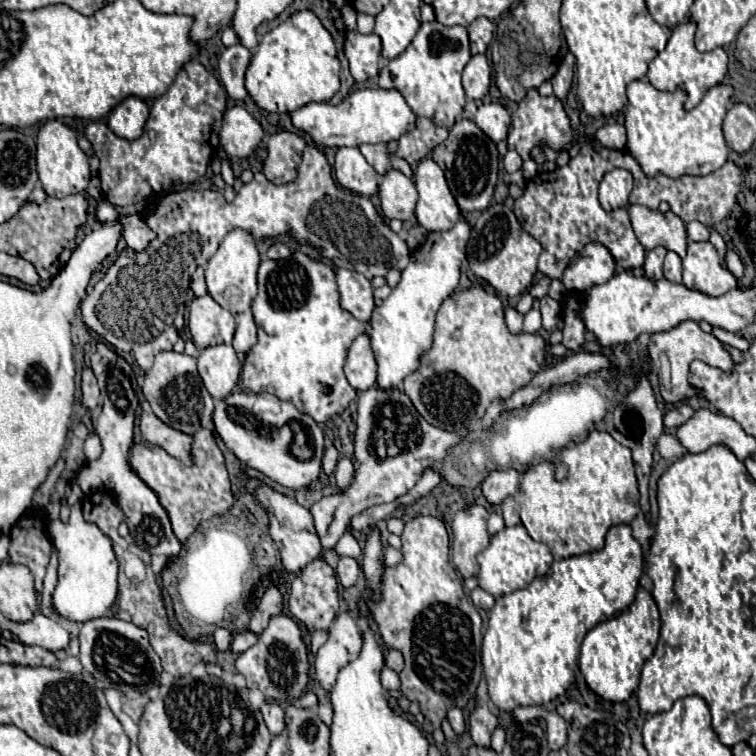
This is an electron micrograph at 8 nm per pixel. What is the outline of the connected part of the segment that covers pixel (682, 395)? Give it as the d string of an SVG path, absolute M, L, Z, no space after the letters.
M681 322L677 328L673 330L667 330L667 332L659 332L659 334L653 334L653 344L667 354L669 362L671 362L671 394L663 394L665 400L669 404L675 404L679 400L685 400L685 398L693 398L693 396L699 396L699 392L695 392L695 388L691 388L689 384L689 364L693 360L701 360L713 368L721 368L723 372L731 372L731 368L735 366L733 364L733 358L731 354L725 350L725 344L721 340L717 340L713 334L707 334L699 328L697 322Z

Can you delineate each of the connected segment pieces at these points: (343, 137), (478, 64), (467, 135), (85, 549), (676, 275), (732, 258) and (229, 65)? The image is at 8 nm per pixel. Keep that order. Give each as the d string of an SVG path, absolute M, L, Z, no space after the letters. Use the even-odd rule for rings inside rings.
M359 88L355 92L351 92L341 104L337 106L331 106L327 102L323 104L305 104L303 108L299 108L293 116L293 124L299 132L303 134L309 134L311 140L317 144L317 146L361 146L365 142L369 144L387 144L391 140L399 140L399 136L403 136L405 132L409 132L411 128L415 128L417 124L417 116L415 112L409 108L409 104L403 100L403 96L399 94L399 90L391 88L391 90L385 90L385 88Z
M485 54L471 56L471 60L463 70L463 88L467 98L473 100L483 98L489 90L489 84L491 84L491 68Z
M471 120L455 122L455 126L449 130L447 140L433 150L433 160L443 168L451 194L455 196L463 214L473 210L485 210L489 206L497 184L499 154L495 142L489 136L485 136L475 122Z
M71 506L71 518L69 522L61 522L61 520L55 520L49 524L49 534L51 534L51 540L59 552L59 580L57 580L57 586L51 594L51 602L53 602L53 610L69 620L69 622L77 622L77 624L83 624L87 620L93 620L95 616L103 616L115 602L117 598L117 560L115 560L115 554L113 554L113 546L111 546L111 540L91 522L85 522L83 514L81 514L81 506L79 510L73 510L75 506Z
M667 252L663 272L669 282L681 282L681 258L675 252Z
M729 250L729 254L727 254L727 268L729 268L729 272L735 276L735 278L743 278L743 264L741 264L741 260L739 260L739 256L733 252L733 250Z
M241 44L225 48L219 58L219 76L229 98L233 100L243 100L247 96L243 80L249 60L251 60L251 52Z

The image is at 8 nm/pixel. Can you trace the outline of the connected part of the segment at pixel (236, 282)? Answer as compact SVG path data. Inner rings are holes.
M231 230L223 242L219 244L217 254L209 260L205 268L207 292L209 296L227 308L239 320L239 336L233 338L233 346L237 352L245 354L257 342L257 326L251 316L251 302L257 294L257 268L259 268L259 252L251 234L243 230Z

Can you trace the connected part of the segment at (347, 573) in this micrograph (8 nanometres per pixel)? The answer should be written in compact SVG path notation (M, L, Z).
M343 556L343 558L339 560L339 564L337 564L337 578L339 578L339 582L341 582L345 588L353 586L353 584L357 582L359 574L361 574L361 566L359 566L359 562L357 562L355 558Z

